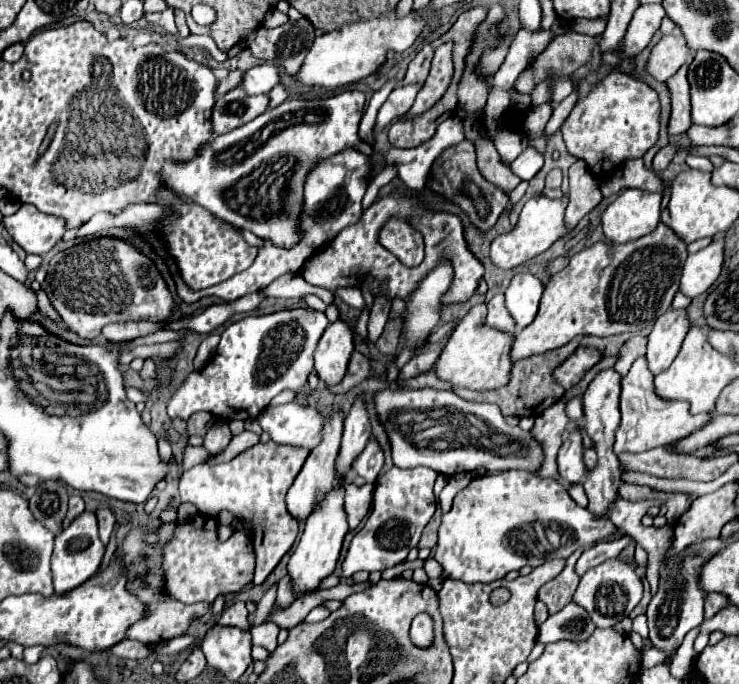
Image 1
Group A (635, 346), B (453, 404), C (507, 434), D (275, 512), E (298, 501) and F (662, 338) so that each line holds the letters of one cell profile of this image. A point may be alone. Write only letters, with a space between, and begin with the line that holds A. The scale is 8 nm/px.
A
B C
D
E
F

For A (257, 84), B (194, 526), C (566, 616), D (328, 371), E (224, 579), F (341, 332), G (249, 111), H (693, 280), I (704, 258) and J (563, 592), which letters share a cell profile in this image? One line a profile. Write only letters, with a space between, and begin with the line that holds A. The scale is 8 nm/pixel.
A
B E
C
D F
G
H I
J

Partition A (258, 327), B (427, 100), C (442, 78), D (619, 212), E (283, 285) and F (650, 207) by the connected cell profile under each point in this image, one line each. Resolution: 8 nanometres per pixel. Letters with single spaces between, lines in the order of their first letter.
A
B C
D F
E

